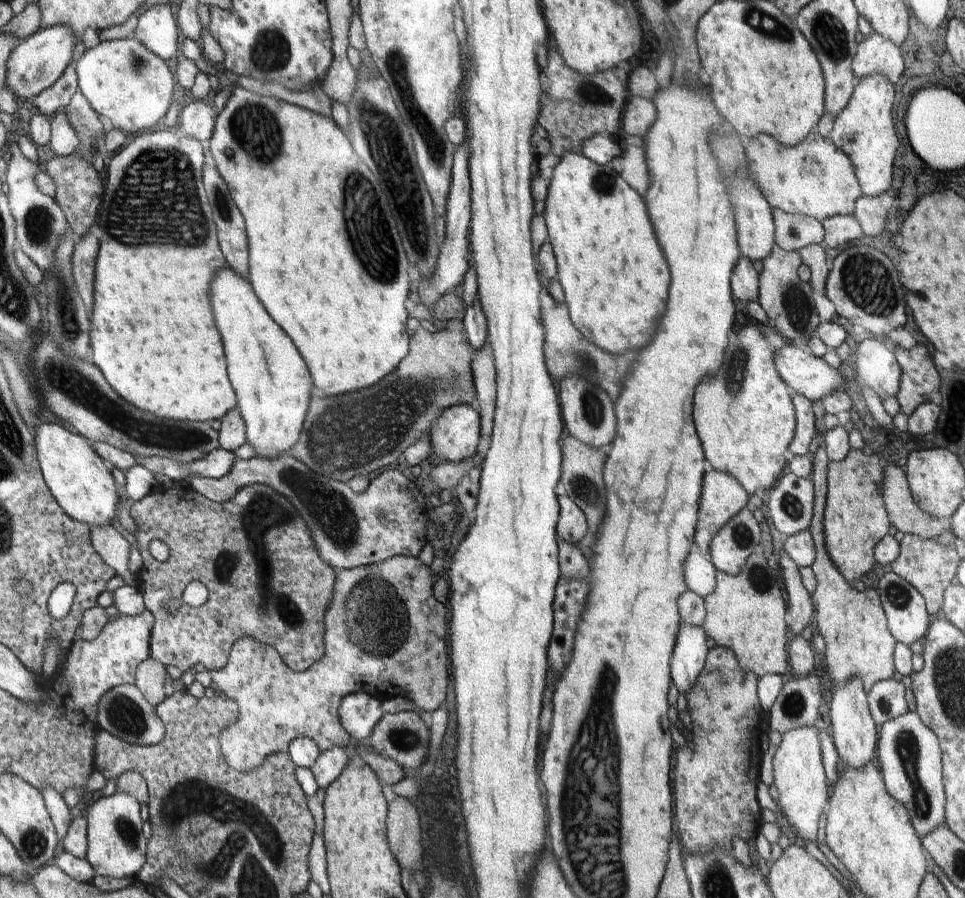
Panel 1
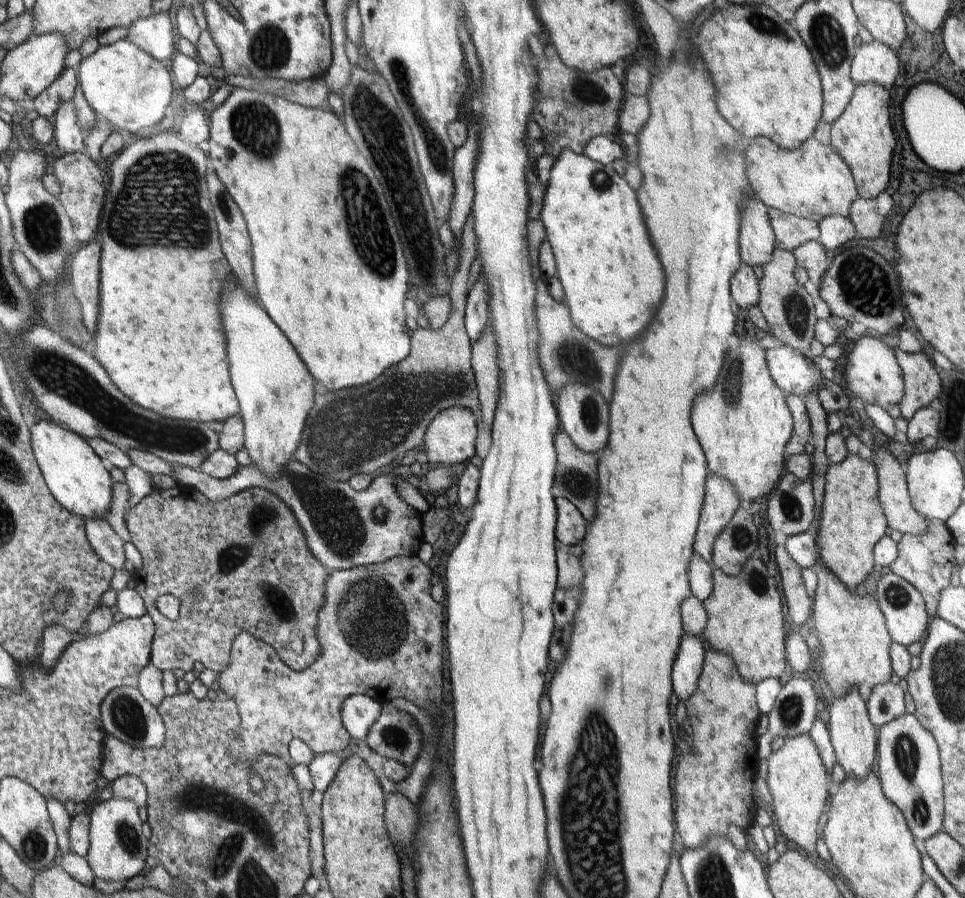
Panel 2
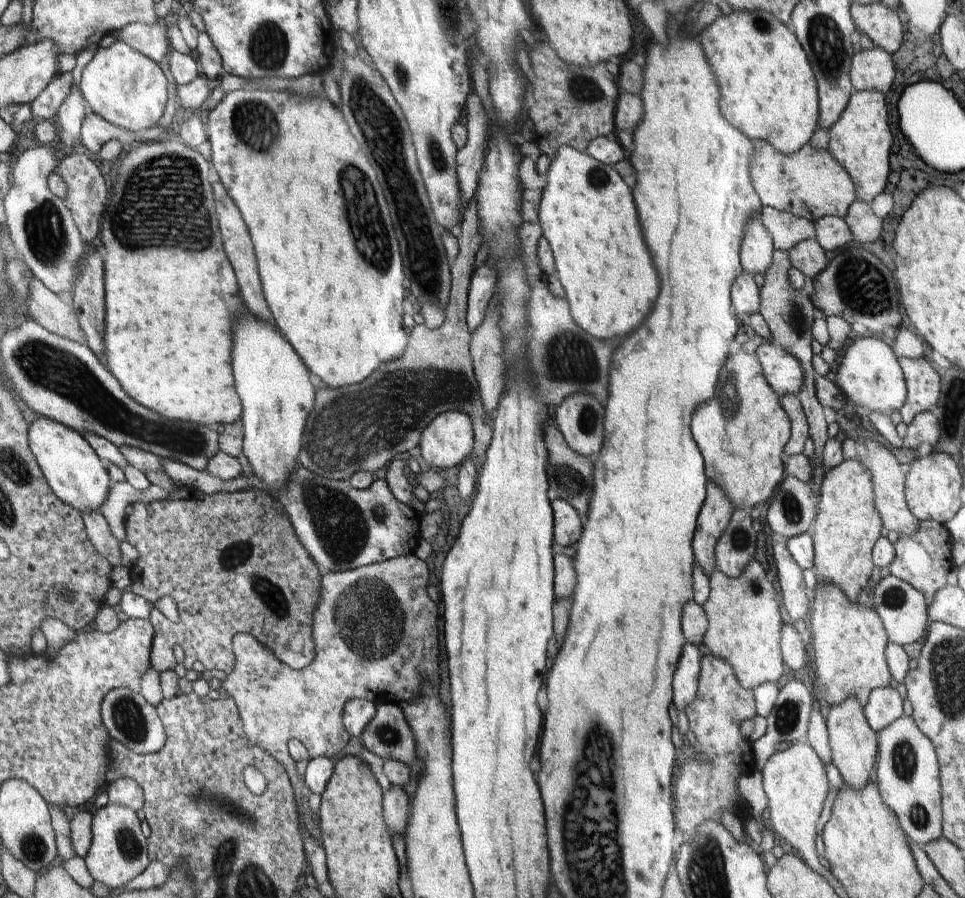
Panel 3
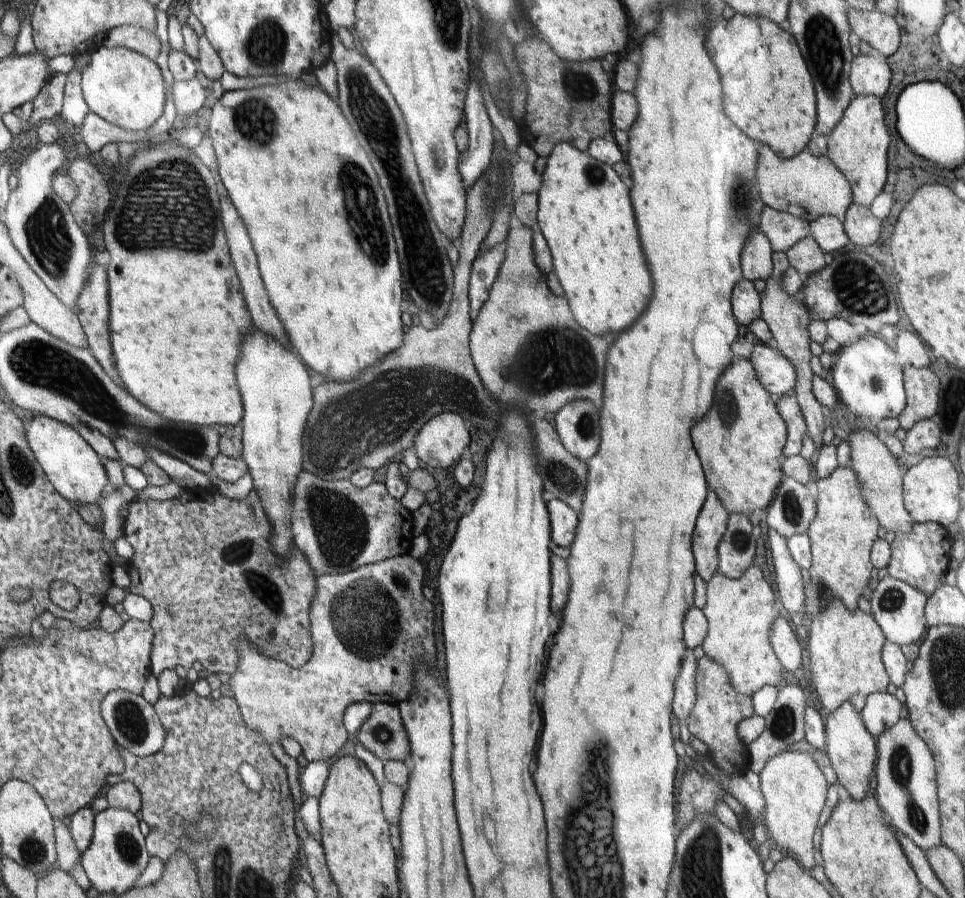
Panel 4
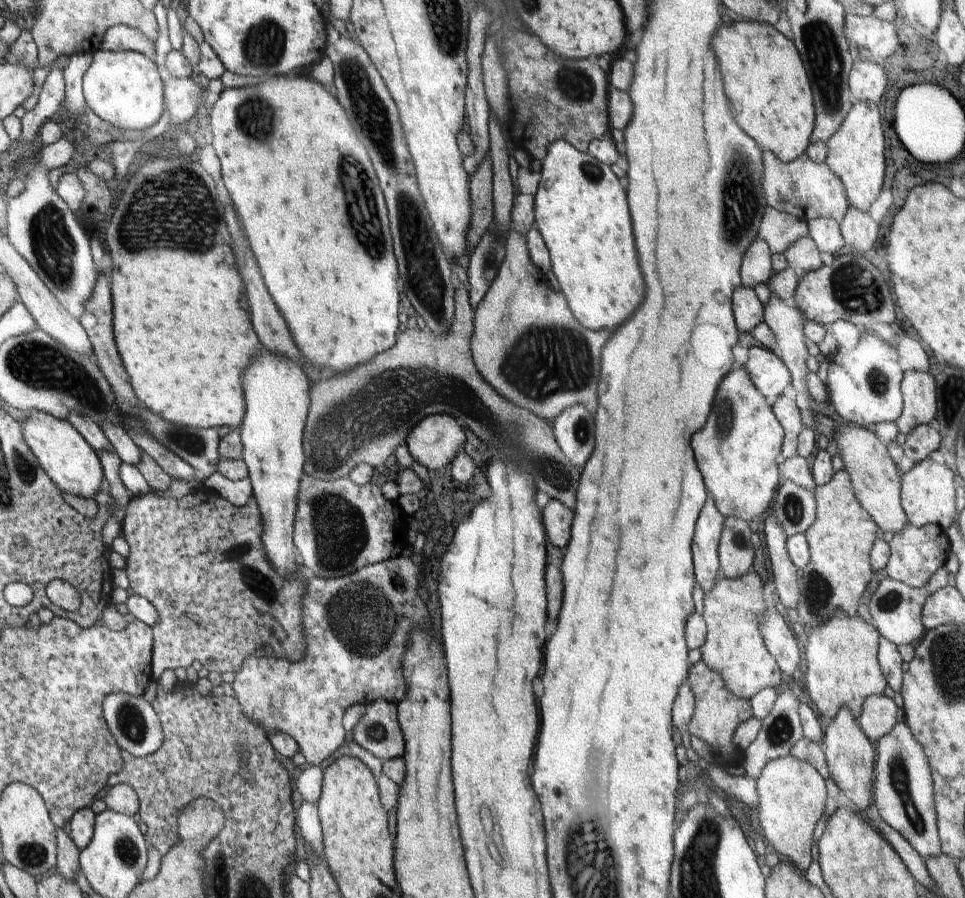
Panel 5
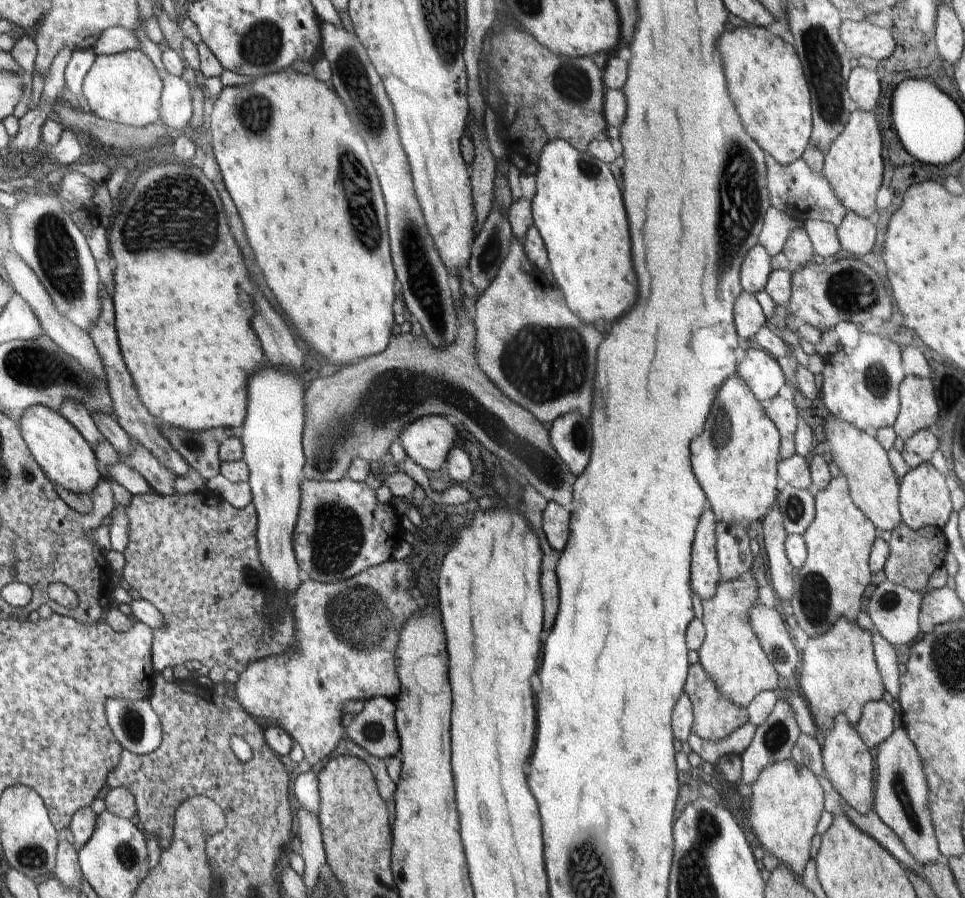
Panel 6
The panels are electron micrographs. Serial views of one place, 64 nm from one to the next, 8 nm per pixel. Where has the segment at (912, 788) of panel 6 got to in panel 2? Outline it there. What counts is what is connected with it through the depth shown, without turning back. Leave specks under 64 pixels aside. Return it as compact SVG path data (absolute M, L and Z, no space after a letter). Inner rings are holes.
M903 714L877 730L875 774L883 796L899 808L917 844L943 832L943 782L939 750L933 736L921 728L915 714Z

